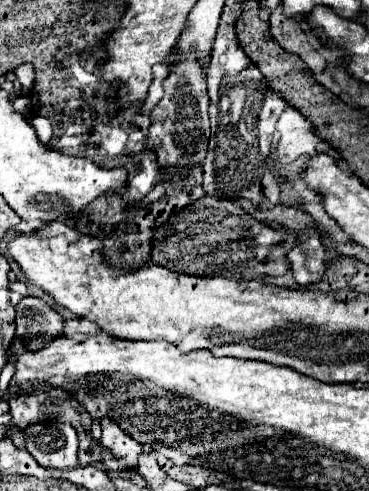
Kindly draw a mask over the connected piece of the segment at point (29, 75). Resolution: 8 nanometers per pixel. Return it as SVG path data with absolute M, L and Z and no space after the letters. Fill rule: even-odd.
M23 64L23 66L19 66L19 68L15 68L13 72L15 72L15 76L17 76L17 80L21 82L21 88L23 88L23 90L31 90L31 86L33 86L33 80L35 80L35 76L33 76L33 68L31 68L31 64Z

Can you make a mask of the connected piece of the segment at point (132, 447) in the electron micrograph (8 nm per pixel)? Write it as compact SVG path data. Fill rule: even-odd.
M109 418L101 420L101 446L107 448L113 456L123 460L127 466L133 466L141 456L141 444L135 442L131 436L127 436L117 424L113 424Z

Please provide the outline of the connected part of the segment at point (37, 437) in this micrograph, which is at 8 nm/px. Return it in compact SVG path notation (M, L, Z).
M35 422L23 430L25 450L45 468L77 466L77 432L63 422Z

